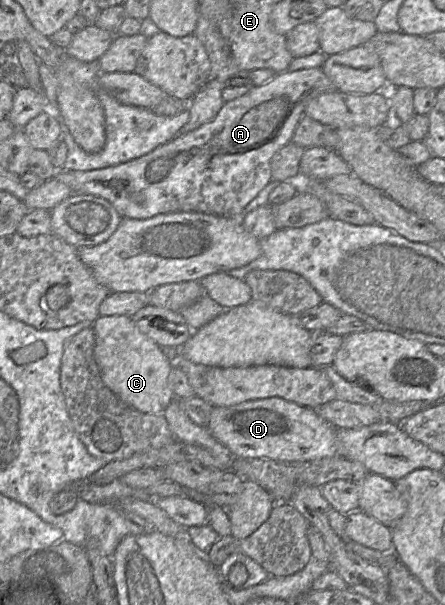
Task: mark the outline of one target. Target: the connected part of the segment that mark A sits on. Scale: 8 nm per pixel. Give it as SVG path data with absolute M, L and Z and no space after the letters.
M321 67L277 73L267 83L224 102L212 121L188 133L177 134L146 155L92 171L61 169L54 178L67 185L73 193L90 194L109 201L123 218L147 219L171 212L196 212L240 220L246 205L272 181L271 159L292 140L308 101L331 90L335 90L334 86Z

